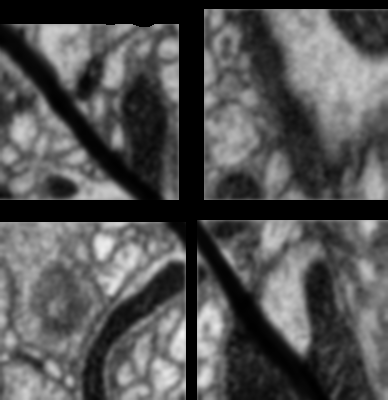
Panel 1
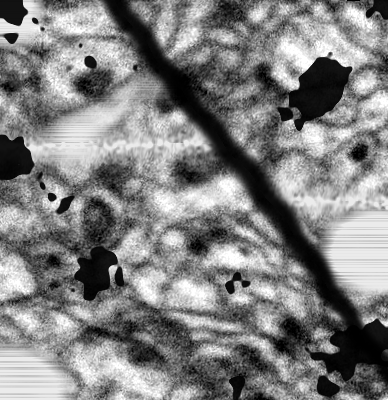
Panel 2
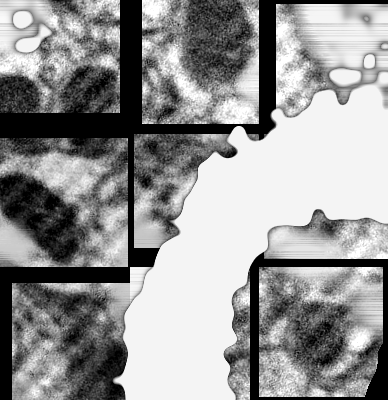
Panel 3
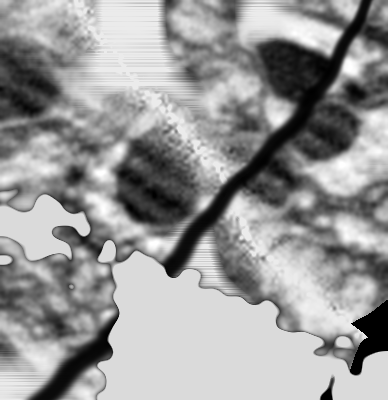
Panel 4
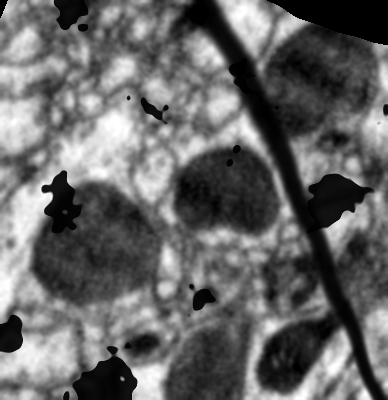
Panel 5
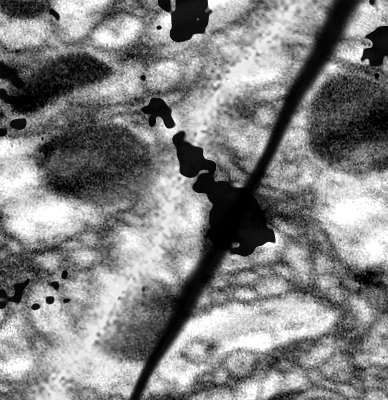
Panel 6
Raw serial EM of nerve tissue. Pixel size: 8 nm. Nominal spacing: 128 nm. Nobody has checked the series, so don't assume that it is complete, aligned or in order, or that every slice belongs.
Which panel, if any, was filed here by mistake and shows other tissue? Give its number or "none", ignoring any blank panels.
1

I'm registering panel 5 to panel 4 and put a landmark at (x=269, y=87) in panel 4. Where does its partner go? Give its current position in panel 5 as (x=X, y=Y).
(x=286, y=318)

